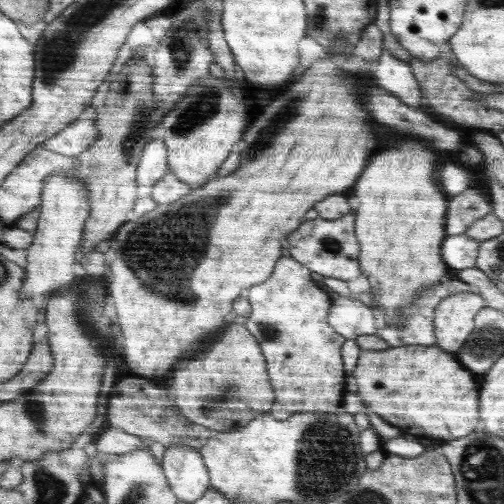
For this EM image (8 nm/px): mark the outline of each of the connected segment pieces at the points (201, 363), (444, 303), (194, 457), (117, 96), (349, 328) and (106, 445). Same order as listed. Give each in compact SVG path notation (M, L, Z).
M230 324L198 356L178 364L170 388L178 394L176 406L192 422L217 432L228 432L248 425L271 410L274 388L268 378L266 360L256 338L242 324Z
M458 292L444 297L433 312L436 346L454 357L458 356L476 328L478 312L486 307L485 299L472 292Z
M183 445L166 447L162 466L182 502L197 501L209 488L209 469L200 451Z
M149 59L148 62L142 62L142 60L140 62L128 62L114 76L114 80L108 84L108 94L106 94L103 106L95 109L96 115L92 121L96 121L98 138L77 156L76 162L78 164L78 168L76 168L78 178L82 182L86 182L86 190L90 192L89 200L91 208L93 208L93 212L89 214L90 222L86 222L86 241L81 241L80 244L82 254L96 251L96 244L112 238L118 232L118 228L128 220L126 216L134 206L134 200L136 200L136 182L134 180L138 180L137 166L141 162L145 146L152 140L149 136L150 131L160 126L168 111L172 109L172 107L166 109L161 106L160 102L157 102L153 92L154 84L155 79L152 68L149 66Z
M338 297L328 312L328 324L346 340L358 336L376 335L376 320L372 308L356 297Z
M108 425L106 430L102 429L98 434L98 438L92 445L92 451L102 456L118 456L149 449L149 446L150 443L147 440Z

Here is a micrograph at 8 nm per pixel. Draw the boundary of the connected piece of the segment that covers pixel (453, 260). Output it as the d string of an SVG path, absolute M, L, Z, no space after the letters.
M462 233L446 238L445 244L442 245L442 254L445 261L449 262L450 268L464 270L475 266L479 246L478 240L472 240L470 236Z

